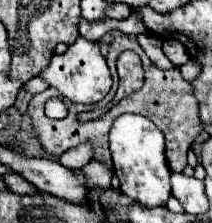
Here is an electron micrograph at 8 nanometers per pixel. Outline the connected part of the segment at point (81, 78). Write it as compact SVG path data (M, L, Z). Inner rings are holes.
M79 37L63 55L53 55L47 69L39 73L39 79L55 87L65 99L73 103L97 103L111 89L111 73L107 73L105 57L99 53L99 43Z

